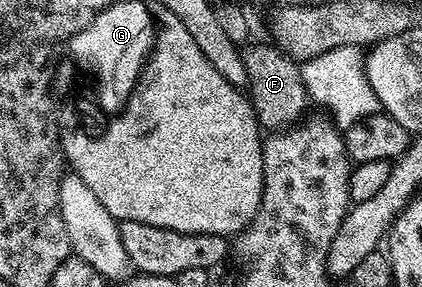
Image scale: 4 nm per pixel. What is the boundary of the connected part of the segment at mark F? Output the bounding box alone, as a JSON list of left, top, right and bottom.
[242,43,308,130]

